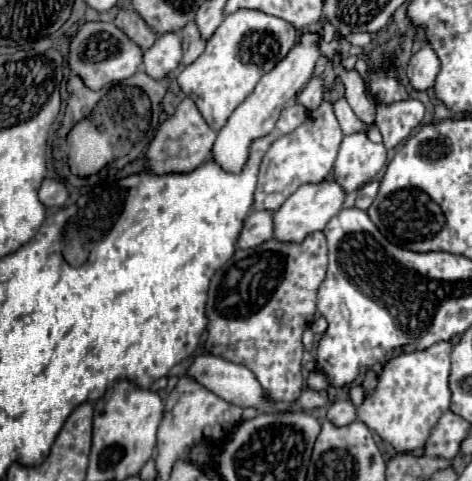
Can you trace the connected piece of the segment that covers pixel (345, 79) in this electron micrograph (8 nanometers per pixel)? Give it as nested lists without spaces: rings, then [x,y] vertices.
[[[339,52],[333,58],[333,68],[335,68],[335,74],[341,78],[341,82],[345,84],[345,98],[347,98],[349,106],[353,108],[353,112],[363,122],[373,122],[375,120],[375,104],[373,104],[373,98],[369,98],[365,92],[365,84],[363,84],[361,74],[357,70],[345,70],[341,66]]]

